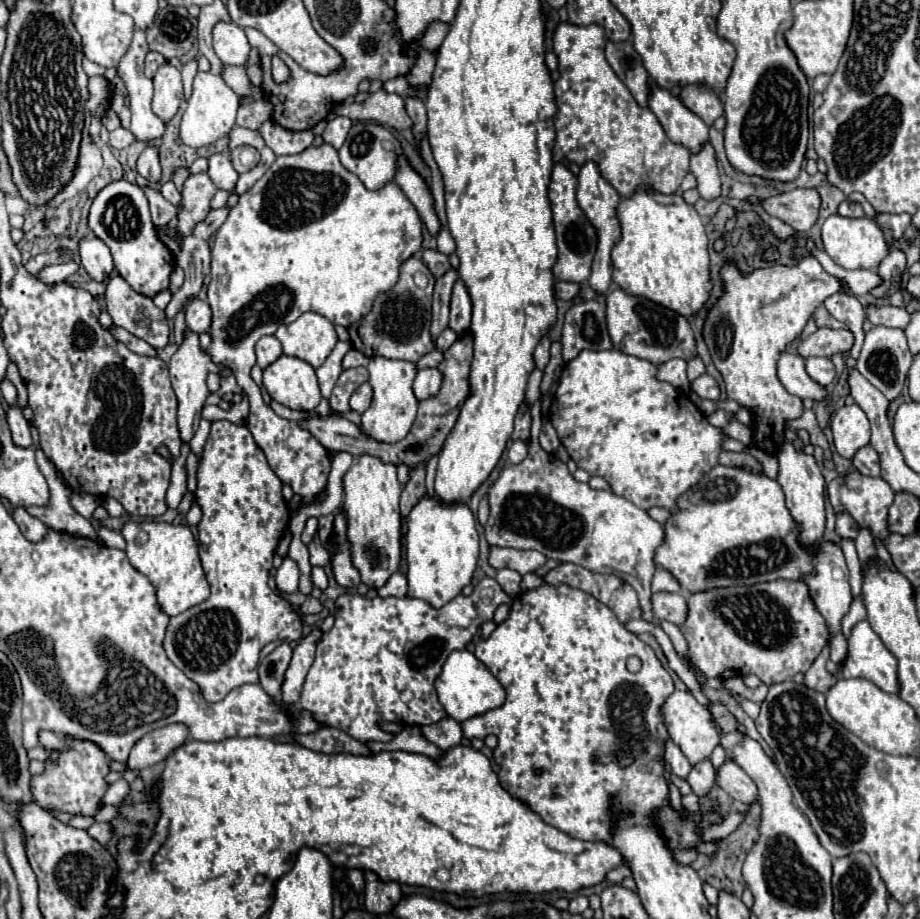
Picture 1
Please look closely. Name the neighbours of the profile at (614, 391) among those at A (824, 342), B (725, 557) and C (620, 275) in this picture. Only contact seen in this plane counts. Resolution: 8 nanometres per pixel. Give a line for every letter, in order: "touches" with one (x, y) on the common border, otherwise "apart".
A: apart
B: touches (690, 487)
C: apart

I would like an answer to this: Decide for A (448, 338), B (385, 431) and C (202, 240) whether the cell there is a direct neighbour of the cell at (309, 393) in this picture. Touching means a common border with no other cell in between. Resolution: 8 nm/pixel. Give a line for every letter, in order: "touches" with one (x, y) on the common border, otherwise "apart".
A: apart
B: apart
C: apart

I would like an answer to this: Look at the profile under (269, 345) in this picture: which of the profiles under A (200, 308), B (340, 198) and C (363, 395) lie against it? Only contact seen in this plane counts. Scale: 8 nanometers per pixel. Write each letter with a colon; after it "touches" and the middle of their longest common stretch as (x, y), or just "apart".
A: apart
B: touches (256, 343)
C: apart

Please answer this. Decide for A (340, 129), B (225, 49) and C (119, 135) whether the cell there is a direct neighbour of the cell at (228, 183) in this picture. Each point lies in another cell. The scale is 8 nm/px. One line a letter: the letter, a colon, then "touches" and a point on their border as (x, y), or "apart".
A: apart
B: apart
C: apart

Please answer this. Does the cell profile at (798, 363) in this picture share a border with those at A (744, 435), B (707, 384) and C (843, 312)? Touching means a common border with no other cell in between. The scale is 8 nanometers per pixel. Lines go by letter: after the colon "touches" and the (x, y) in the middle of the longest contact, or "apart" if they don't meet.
A: apart
B: apart
C: apart

